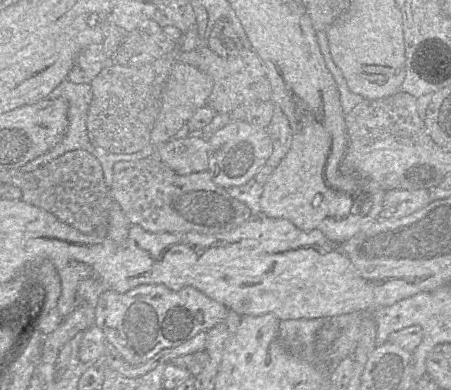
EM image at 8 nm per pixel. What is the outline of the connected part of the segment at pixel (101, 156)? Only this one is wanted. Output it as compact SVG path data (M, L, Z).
M67 78L63 79L49 94L51 97L63 97L66 99L68 104L68 127L63 139L52 149L47 151L45 154L40 155L39 157L29 161L28 163L24 164L23 166L19 167L19 171L33 171L38 169L48 163L50 163L55 158L67 153L68 151L75 151L75 150L85 150L88 153L94 155L104 173L104 179L106 185L110 188L113 180L113 167L116 163L126 161L129 162L131 160L138 160L141 158L150 158L150 156L155 155L155 146L151 143L146 147L137 151L135 153L130 154L114 154L109 153L106 150L95 146L88 135L87 131L87 114L89 111L90 103L92 100L92 93L91 93L91 86L88 83L72 83Z

